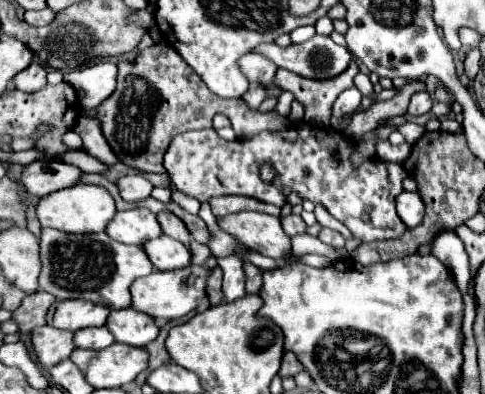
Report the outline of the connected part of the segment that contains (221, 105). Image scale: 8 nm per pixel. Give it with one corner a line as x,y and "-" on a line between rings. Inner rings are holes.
155,43
151,47
145,47
137,53
137,57
133,61
119,61
117,67
119,67
117,89
107,101
103,101
103,105
99,105
99,109
95,109
95,117
91,117
91,119
99,121
99,125
103,129
103,137
107,137
107,143
111,145
111,149
115,149
117,159
121,163
125,163
127,167
145,169
145,173
165,173
163,153
167,151
167,145
171,143
171,139
185,131
209,129
211,121
217,113
223,113
231,119
231,125
239,139
249,139
263,129
287,129
289,127
289,121
285,117
281,117
277,111
259,113
257,109
249,109
241,99
231,101
231,99
223,99
223,97
217,97
215,93
211,93
207,89
207,85
203,85
203,81
199,81
199,75
167,43

